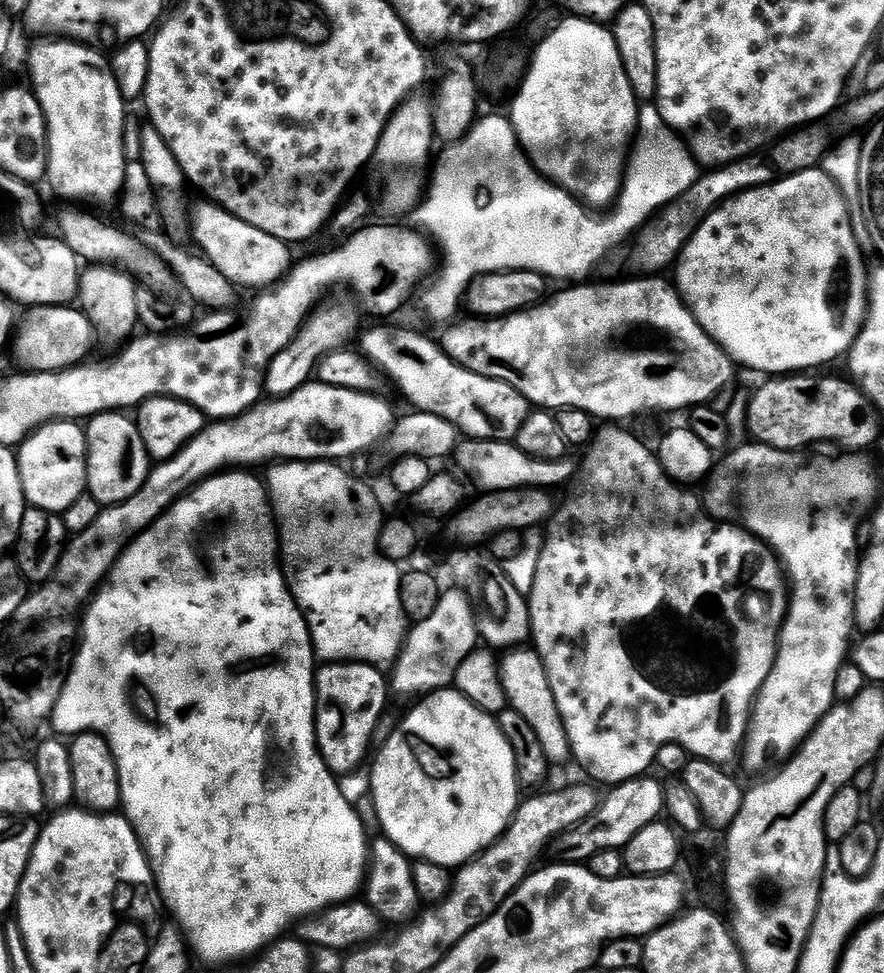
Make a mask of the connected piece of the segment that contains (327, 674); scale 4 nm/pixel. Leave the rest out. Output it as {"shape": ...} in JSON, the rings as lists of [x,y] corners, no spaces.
{"shape":[[[328,662],[316,672],[316,744],[337,777],[344,778],[368,756],[376,723],[390,697],[389,681],[380,672],[379,667],[355,662]]]}

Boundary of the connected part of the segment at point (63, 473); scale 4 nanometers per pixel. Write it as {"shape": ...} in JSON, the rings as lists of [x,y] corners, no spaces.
{"shape":[[[53,420],[37,428],[18,448],[25,501],[49,514],[63,514],[88,487],[88,437],[79,423]]]}

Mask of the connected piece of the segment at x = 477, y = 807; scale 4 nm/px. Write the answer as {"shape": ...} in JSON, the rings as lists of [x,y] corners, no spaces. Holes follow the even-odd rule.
{"shape":[[[441,690],[425,695],[423,699],[419,701],[420,704],[404,721],[401,722],[400,728],[396,728],[388,736],[388,741],[380,748],[380,753],[376,756],[376,765],[372,768],[372,800],[376,803],[376,816],[380,819],[380,824],[384,827],[383,835],[392,843],[400,847],[409,857],[416,860],[427,860],[429,864],[443,864],[445,866],[463,866],[473,858],[480,855],[484,849],[496,843],[501,836],[508,830],[508,823],[511,822],[512,816],[515,814],[518,805],[521,803],[522,796],[482,796],[486,790],[486,778],[492,778],[492,770],[494,770],[494,762],[510,762],[515,758],[510,758],[510,754],[514,754],[514,750],[511,748],[510,742],[504,737],[503,731],[497,724],[497,717],[495,715],[484,712],[482,714],[476,714],[472,710],[472,704],[466,699],[461,692],[455,690]],[[454,736],[456,736],[456,766],[448,766],[448,744],[452,748],[452,742],[454,742]],[[404,756],[408,756],[408,764],[412,764],[412,768],[416,768],[416,784],[412,784],[412,804],[416,804],[416,812],[412,812],[412,816],[416,816],[416,820],[400,820],[400,768],[404,768]]]}

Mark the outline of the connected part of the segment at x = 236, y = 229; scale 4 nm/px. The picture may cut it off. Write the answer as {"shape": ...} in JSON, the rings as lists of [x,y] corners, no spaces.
{"shape":[[[203,202],[195,205],[192,216],[192,228],[196,240],[207,262],[221,272],[231,284],[255,290],[268,290],[280,283],[290,271],[293,263],[288,253],[289,245],[285,241],[266,234],[266,230],[258,230],[258,226],[250,226],[242,222],[234,214],[221,208],[215,202]]]}

